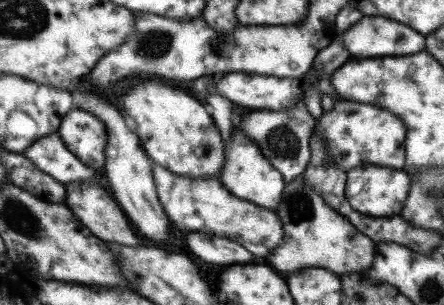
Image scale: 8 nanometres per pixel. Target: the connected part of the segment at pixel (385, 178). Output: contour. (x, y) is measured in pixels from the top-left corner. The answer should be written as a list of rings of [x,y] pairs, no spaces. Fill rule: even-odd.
[[[358,164],[346,170],[344,195],[352,209],[368,217],[394,216],[403,209],[409,192],[410,178],[401,168],[382,167],[374,164]]]

